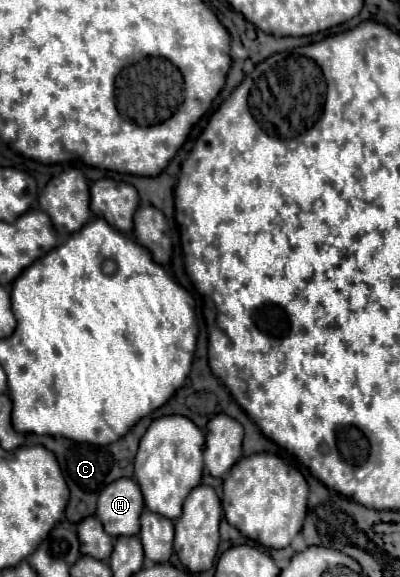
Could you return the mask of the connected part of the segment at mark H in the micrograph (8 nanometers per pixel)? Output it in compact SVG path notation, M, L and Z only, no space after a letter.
M117 479L107 485L97 501L97 517L109 535L137 535L143 513L143 495L133 479Z

